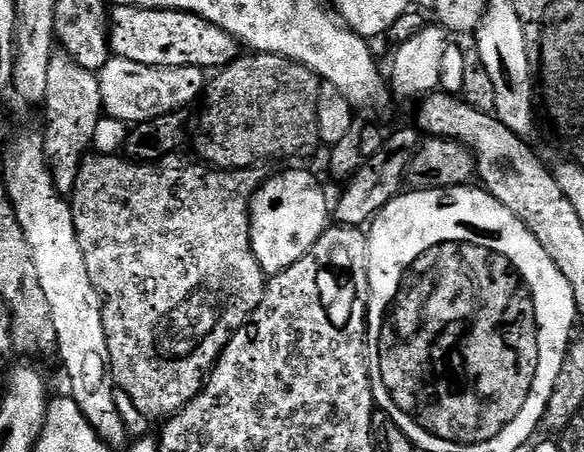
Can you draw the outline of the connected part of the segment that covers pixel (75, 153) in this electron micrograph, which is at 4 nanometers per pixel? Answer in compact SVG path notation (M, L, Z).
M64 51L55 52L52 63L48 63L48 91L44 108L46 129L42 142L46 148L46 159L50 162L59 193L69 195L76 187L76 175L82 166L82 158L87 156L94 144L96 123L100 123L104 116L97 73L89 73Z

